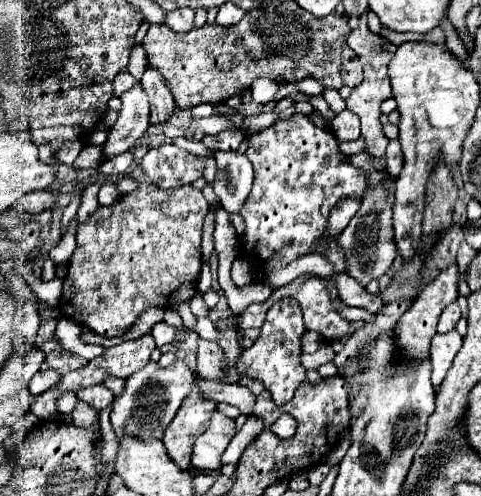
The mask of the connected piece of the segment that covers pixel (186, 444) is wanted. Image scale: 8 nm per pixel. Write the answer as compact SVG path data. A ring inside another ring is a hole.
M192 387L190 395L184 399L180 409L188 409L188 413L186 411L176 413L172 423L166 427L162 441L166 445L170 459L178 467L190 469L190 453L192 453L194 437L208 427L210 413L216 409L216 403L204 399L200 395L200 389Z

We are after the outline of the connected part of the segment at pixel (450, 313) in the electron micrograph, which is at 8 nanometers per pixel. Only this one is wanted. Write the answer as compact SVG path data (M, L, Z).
M458 303L448 305L448 307L442 311L442 315L440 315L438 333L448 333L448 331L452 331L452 329L456 327L458 319L460 319L460 307L458 307Z

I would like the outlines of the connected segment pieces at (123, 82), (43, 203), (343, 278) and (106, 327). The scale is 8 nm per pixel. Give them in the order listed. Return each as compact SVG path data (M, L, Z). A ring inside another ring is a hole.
M118 73L116 79L114 79L114 95L120 95L120 93L132 89L136 83L138 81L130 73Z
M32 191L28 195L24 195L16 205L14 209L18 211L24 211L24 213L40 213L44 211L46 207L52 207L54 205L54 195L50 191Z
M340 275L336 283L338 283L338 295L346 305L362 307L370 313L376 313L378 307L382 307L382 299L378 295L370 295L366 287L356 283L350 275Z
M140 183L136 191L122 195L120 201L110 207L98 207L78 225L78 247L66 269L58 311L76 325L96 331L102 337L120 337L148 307L172 307L180 301L190 301L196 293L202 265L200 239L208 211L208 201L196 187L184 185L164 191L152 183Z

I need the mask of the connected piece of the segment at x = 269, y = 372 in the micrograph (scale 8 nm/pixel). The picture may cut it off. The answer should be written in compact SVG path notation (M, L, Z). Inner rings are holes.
M280 299L276 301L266 315L264 327L260 329L260 337L254 341L250 349L246 349L238 361L238 375L250 377L260 381L270 393L272 399L280 405L294 397L296 389L304 381L304 367L300 363L302 355L302 335L306 333L304 321L302 321L302 309L298 307L296 299Z

